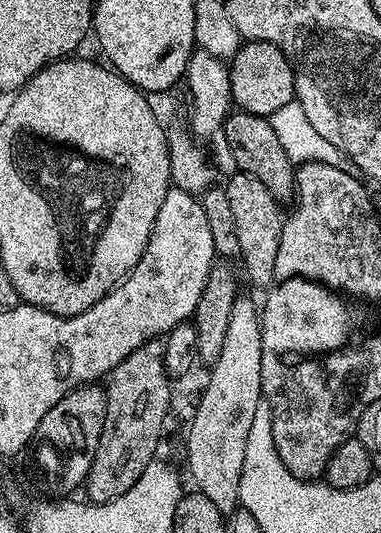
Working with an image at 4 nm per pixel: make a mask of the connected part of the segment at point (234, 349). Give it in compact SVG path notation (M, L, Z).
M239 295L228 318L228 332L220 359L209 366L210 378L198 397L190 430L186 433L186 461L190 464L193 483L212 499L225 515L239 508L238 484L244 471L244 447L248 430L256 415L256 407L263 401L260 359L262 358L262 322L260 309L246 295Z

